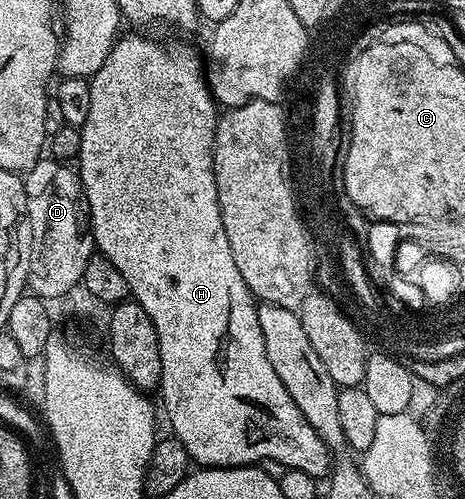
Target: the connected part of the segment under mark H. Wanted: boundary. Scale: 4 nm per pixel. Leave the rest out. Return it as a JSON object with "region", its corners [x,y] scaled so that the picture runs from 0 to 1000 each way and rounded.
{"region":[[[271,66],[267,72],[254,74],[252,86],[243,90],[239,104],[230,112],[230,120],[222,120],[222,136],[213,136],[213,144],[204,144],[198,156],[191,158],[196,218],[187,222],[187,240],[170,257],[174,263],[174,307],[170,311],[174,333],[170,331],[170,351],[174,373],[181,381],[183,409],[189,413],[191,449],[198,459],[206,499],[224,517],[239,521],[239,529],[247,529],[247,537],[256,537],[256,545],[265,551],[265,561],[273,561],[273,577],[277,579],[284,603],[297,605],[308,617],[308,625],[316,625],[316,633],[325,633],[325,649],[333,649],[333,673],[342,673],[342,721],[351,729],[342,792],[346,790],[346,806],[355,812],[355,830],[363,836],[363,854],[372,860],[366,862],[370,876],[385,880],[394,890],[394,898],[402,898],[409,920],[432,938],[447,938],[452,934],[542,934],[546,930],[559,930],[559,926],[572,920],[589,920],[600,922],[600,928],[609,930],[615,942],[649,942],[652,946],[660,946],[660,954],[684,962],[697,960],[708,946],[703,926],[699,934],[699,910],[703,912],[701,890],[682,872],[677,858],[669,858],[669,850],[660,850],[660,842],[654,838],[652,826],[643,826],[634,802],[626,802],[626,794],[617,794],[617,778],[609,778],[609,762],[600,762],[600,745],[591,745],[591,737],[583,737],[583,721],[574,721],[574,697],[566,697],[566,665],[557,665],[555,607],[548,603],[544,587],[531,577],[531,569],[523,569],[523,553],[514,553],[514,537],[505,537],[505,513],[497,513],[497,489],[488,489],[488,465],[480,465],[480,433],[471,425],[471,393],[467,391],[462,345],[458,343],[458,291],[462,289],[471,214],[458,200],[458,188],[449,180],[449,166],[441,160],[434,118],[424,118],[398,92],[385,94],[383,100],[361,100],[359,94],[344,92],[342,86],[327,84],[320,76],[310,76],[303,70],[310,66],[277,66],[286,68],[273,70],[275,66]]]}

